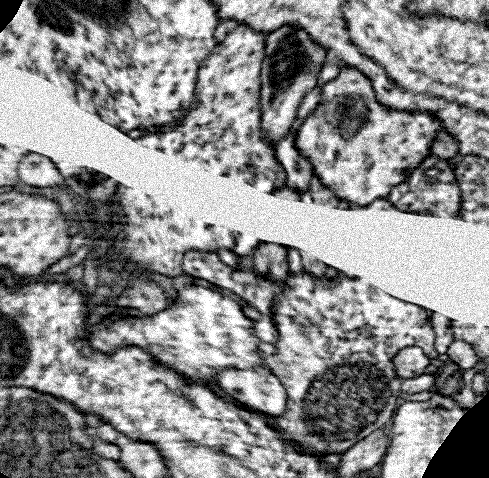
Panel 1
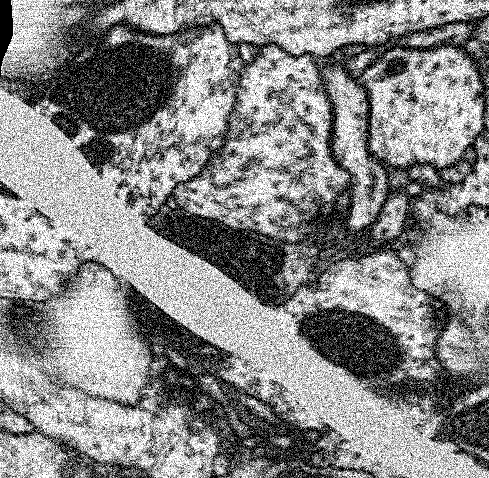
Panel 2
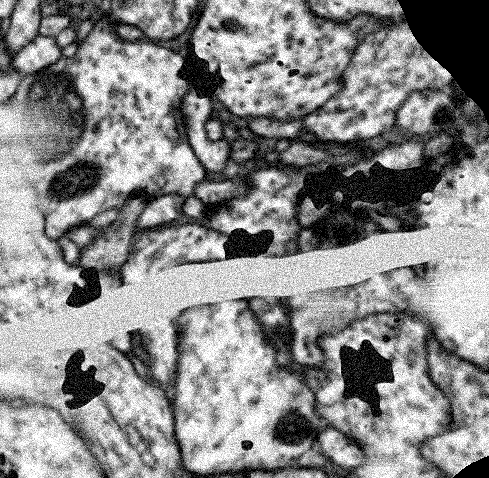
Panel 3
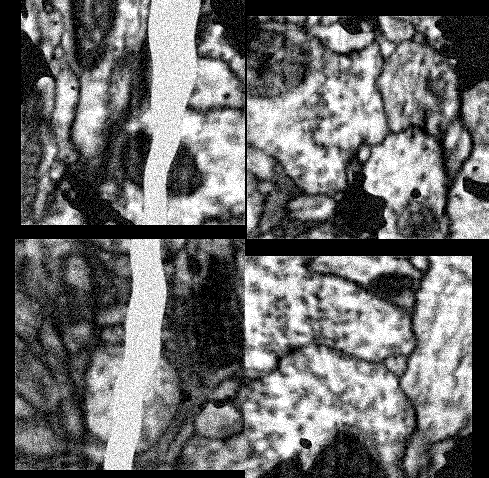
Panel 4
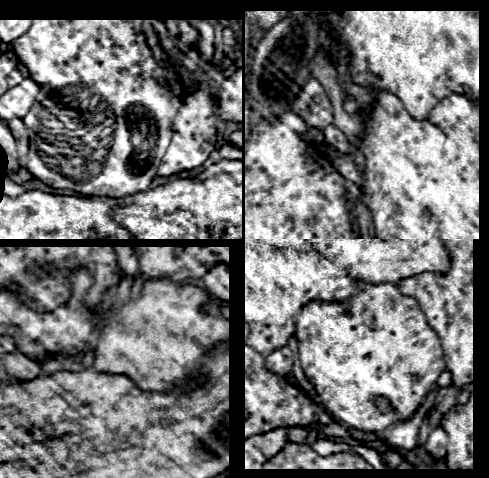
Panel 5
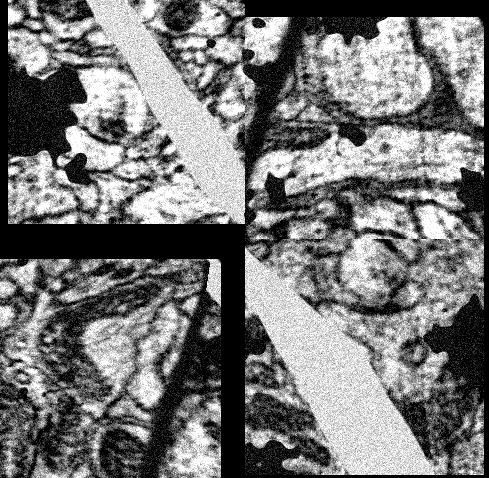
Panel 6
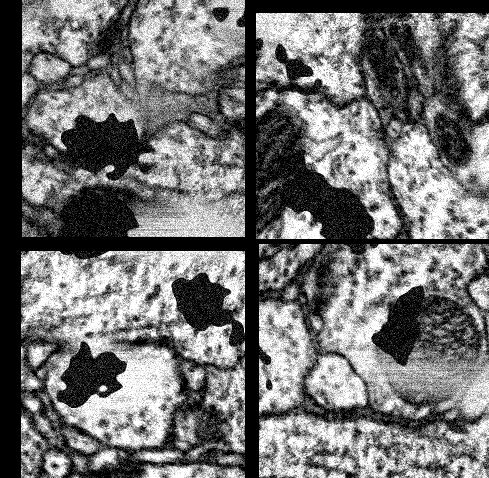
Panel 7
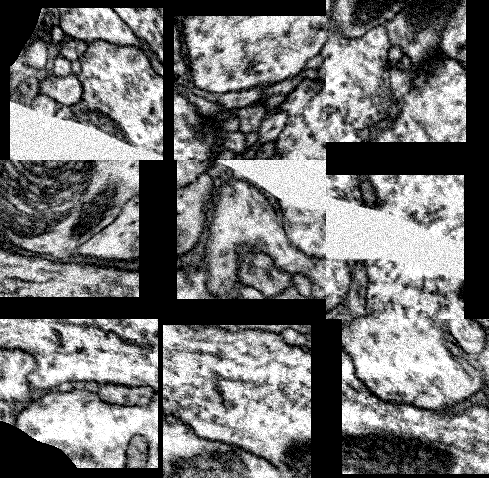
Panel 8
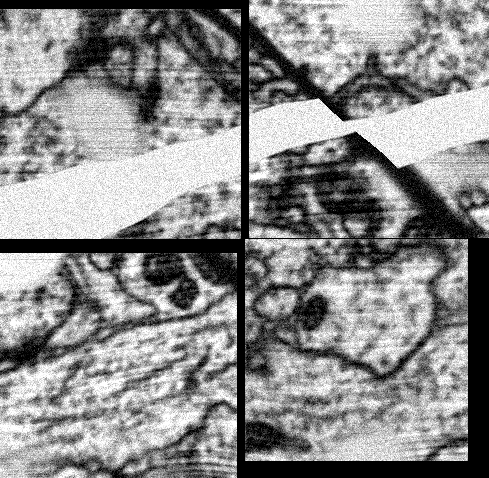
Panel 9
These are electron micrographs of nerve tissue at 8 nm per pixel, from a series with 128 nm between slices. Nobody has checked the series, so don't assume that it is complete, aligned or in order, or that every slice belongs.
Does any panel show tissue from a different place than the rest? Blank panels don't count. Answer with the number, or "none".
6

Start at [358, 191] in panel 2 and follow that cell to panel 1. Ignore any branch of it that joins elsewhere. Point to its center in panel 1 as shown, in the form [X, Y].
[290, 70]

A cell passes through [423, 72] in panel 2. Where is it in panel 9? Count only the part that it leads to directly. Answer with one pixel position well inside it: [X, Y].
[303, 37]

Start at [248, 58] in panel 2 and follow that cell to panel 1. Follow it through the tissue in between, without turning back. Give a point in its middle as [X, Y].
[222, 29]

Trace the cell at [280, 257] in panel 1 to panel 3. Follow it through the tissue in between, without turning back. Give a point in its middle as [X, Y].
[241, 150]

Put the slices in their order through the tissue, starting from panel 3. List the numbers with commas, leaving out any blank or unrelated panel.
3, 9, 5, 8, 7, 1, 4, 2

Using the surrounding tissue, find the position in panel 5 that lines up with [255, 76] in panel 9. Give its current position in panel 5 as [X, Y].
[453, 398]

